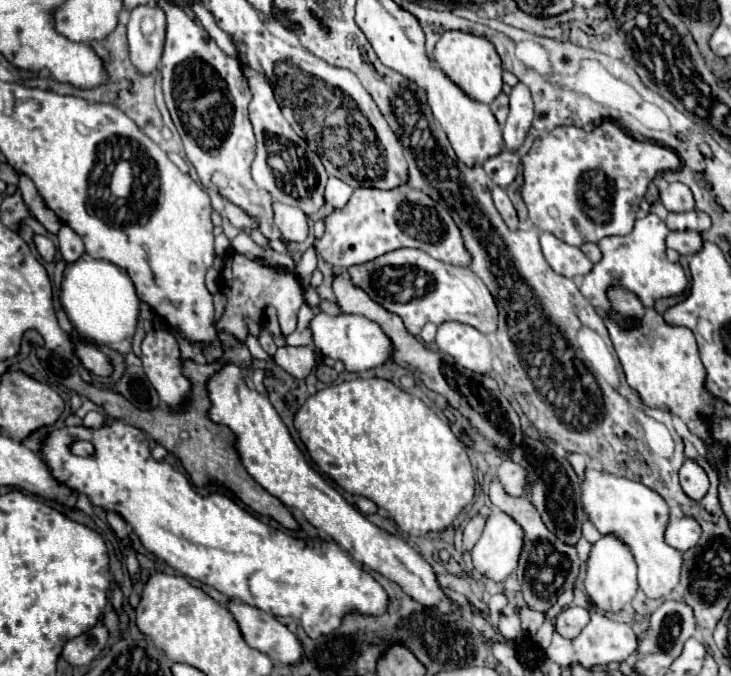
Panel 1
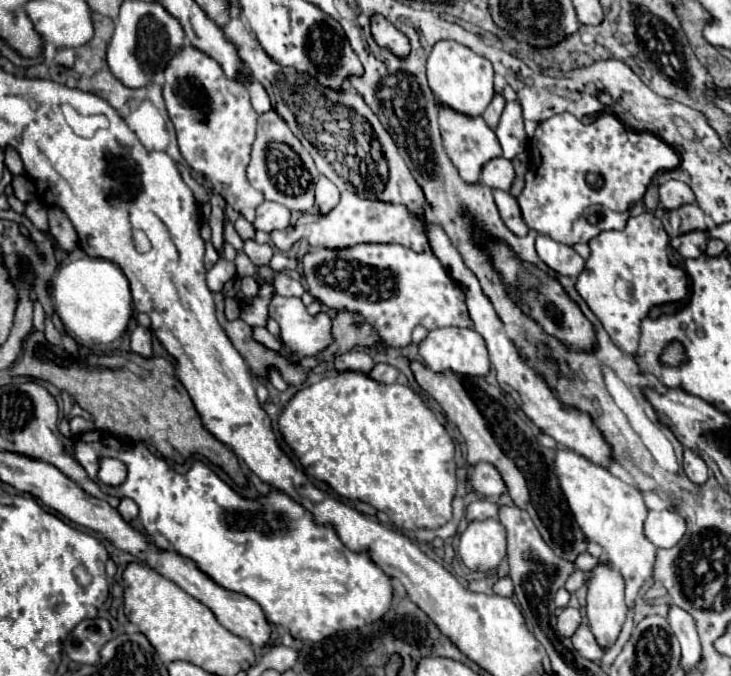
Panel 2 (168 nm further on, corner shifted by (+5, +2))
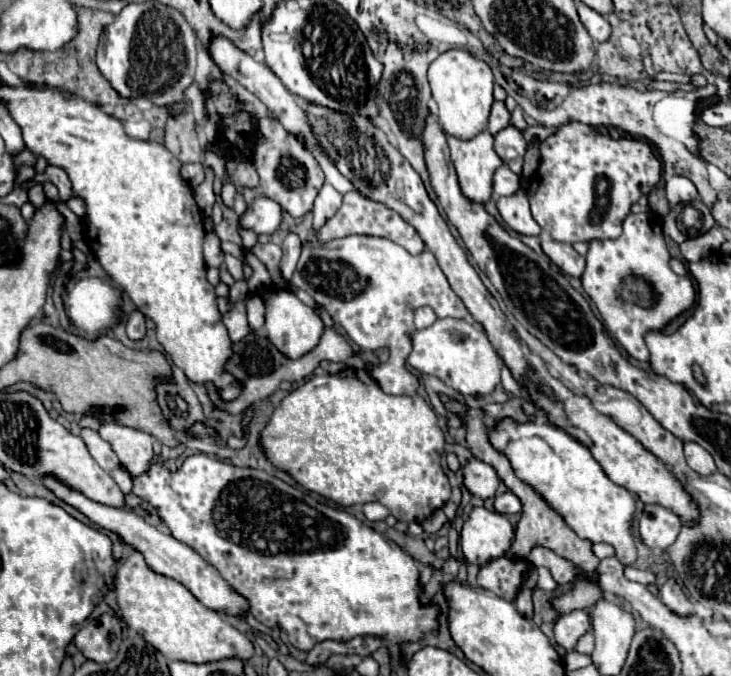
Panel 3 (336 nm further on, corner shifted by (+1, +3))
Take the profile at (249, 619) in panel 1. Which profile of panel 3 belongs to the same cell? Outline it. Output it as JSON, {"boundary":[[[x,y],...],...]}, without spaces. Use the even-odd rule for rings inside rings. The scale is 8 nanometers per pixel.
{"boundary":[[[45,476],[43,478],[43,484],[53,490],[61,500],[65,500],[67,504],[75,506],[77,510],[81,510],[87,518],[91,518],[95,524],[99,524],[101,528],[105,530],[111,530],[115,534],[119,534],[123,538],[123,542],[135,550],[139,550],[143,556],[145,556],[145,562],[159,574],[163,576],[169,576],[177,582],[181,582],[183,586],[187,586],[193,596],[197,600],[201,600],[207,608],[211,610],[217,610],[217,612],[227,612],[227,614],[235,614],[235,616],[241,616],[245,610],[247,610],[247,600],[237,594],[223,578],[221,574],[211,566],[207,564],[195,550],[191,550],[187,544],[175,540],[171,534],[163,534],[161,530],[157,530],[155,526],[147,524],[141,516],[137,516],[135,512],[127,510],[127,508],[111,508],[111,506],[105,506],[105,504],[99,504],[99,502],[93,502],[89,498],[85,498],[81,492],[75,492],[71,490],[69,486],[61,484],[59,480],[55,480],[53,476]]]}

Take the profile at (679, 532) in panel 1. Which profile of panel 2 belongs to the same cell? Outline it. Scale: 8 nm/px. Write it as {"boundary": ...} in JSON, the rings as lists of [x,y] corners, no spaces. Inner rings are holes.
{"boundary":[[[649,511],[649,517],[645,521],[645,535],[647,539],[659,547],[659,549],[669,549],[675,547],[683,533],[687,529],[687,523],[677,511]]]}

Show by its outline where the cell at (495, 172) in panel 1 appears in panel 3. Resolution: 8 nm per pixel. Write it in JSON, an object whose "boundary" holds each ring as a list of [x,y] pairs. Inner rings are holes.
{"boundary":[[[505,164],[495,172],[493,178],[493,194],[495,196],[511,196],[521,188],[519,176],[515,176]]]}

